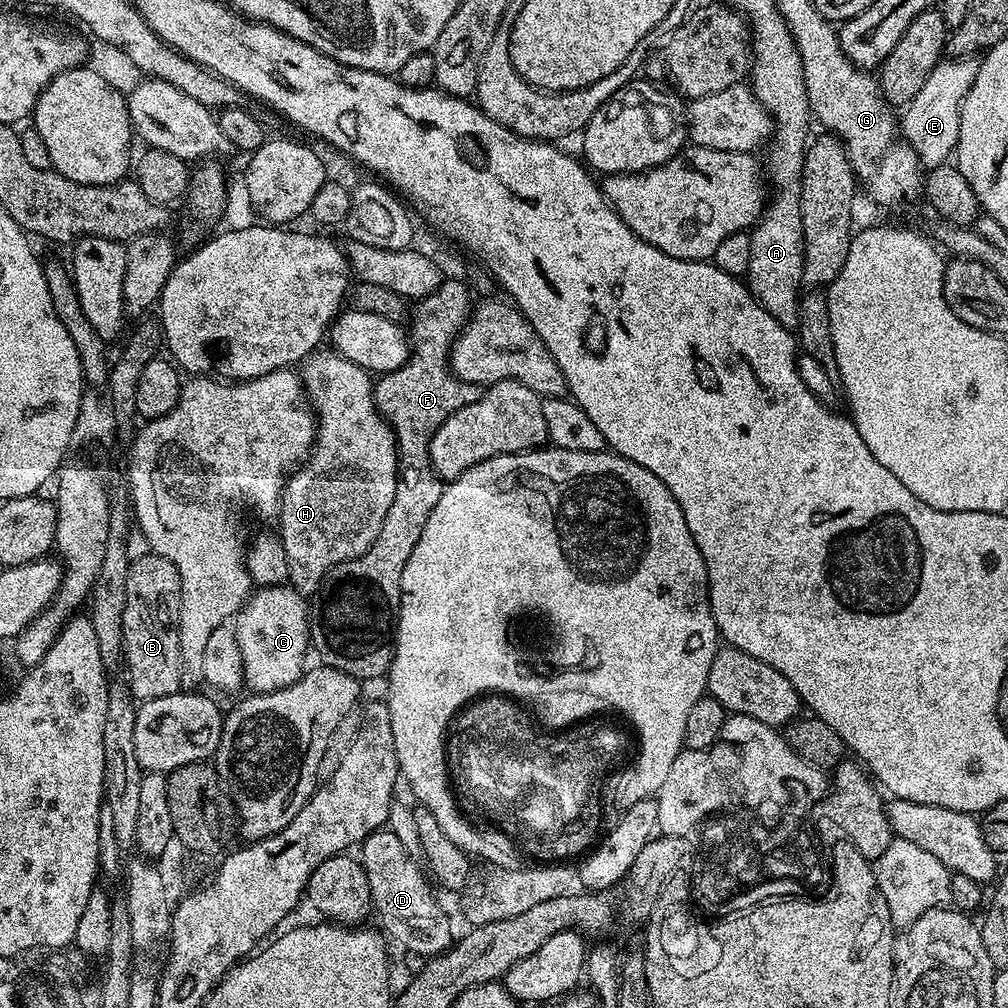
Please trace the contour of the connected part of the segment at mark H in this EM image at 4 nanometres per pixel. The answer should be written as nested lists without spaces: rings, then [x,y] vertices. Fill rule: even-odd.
[[[335,350],[324,351],[313,352],[302,364],[304,391],[314,405],[318,421],[314,451],[285,479],[278,513],[278,535],[286,550],[288,580],[305,594],[315,593],[324,575],[334,566],[370,550],[374,538],[378,538],[378,530],[382,530],[382,522],[386,522],[386,510],[394,502],[398,479],[396,436],[376,408],[373,377],[368,369],[342,358]]]

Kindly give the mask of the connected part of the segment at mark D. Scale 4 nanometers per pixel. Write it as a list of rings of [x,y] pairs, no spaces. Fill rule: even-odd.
[[[389,830],[372,832],[364,840],[358,856],[366,870],[373,909],[376,911],[377,918],[379,916],[382,920],[385,928],[383,931],[402,944],[404,950],[408,952],[431,958],[447,951],[454,942],[452,924],[432,894],[433,885],[429,877],[407,852],[406,847],[402,846],[395,834]]]

